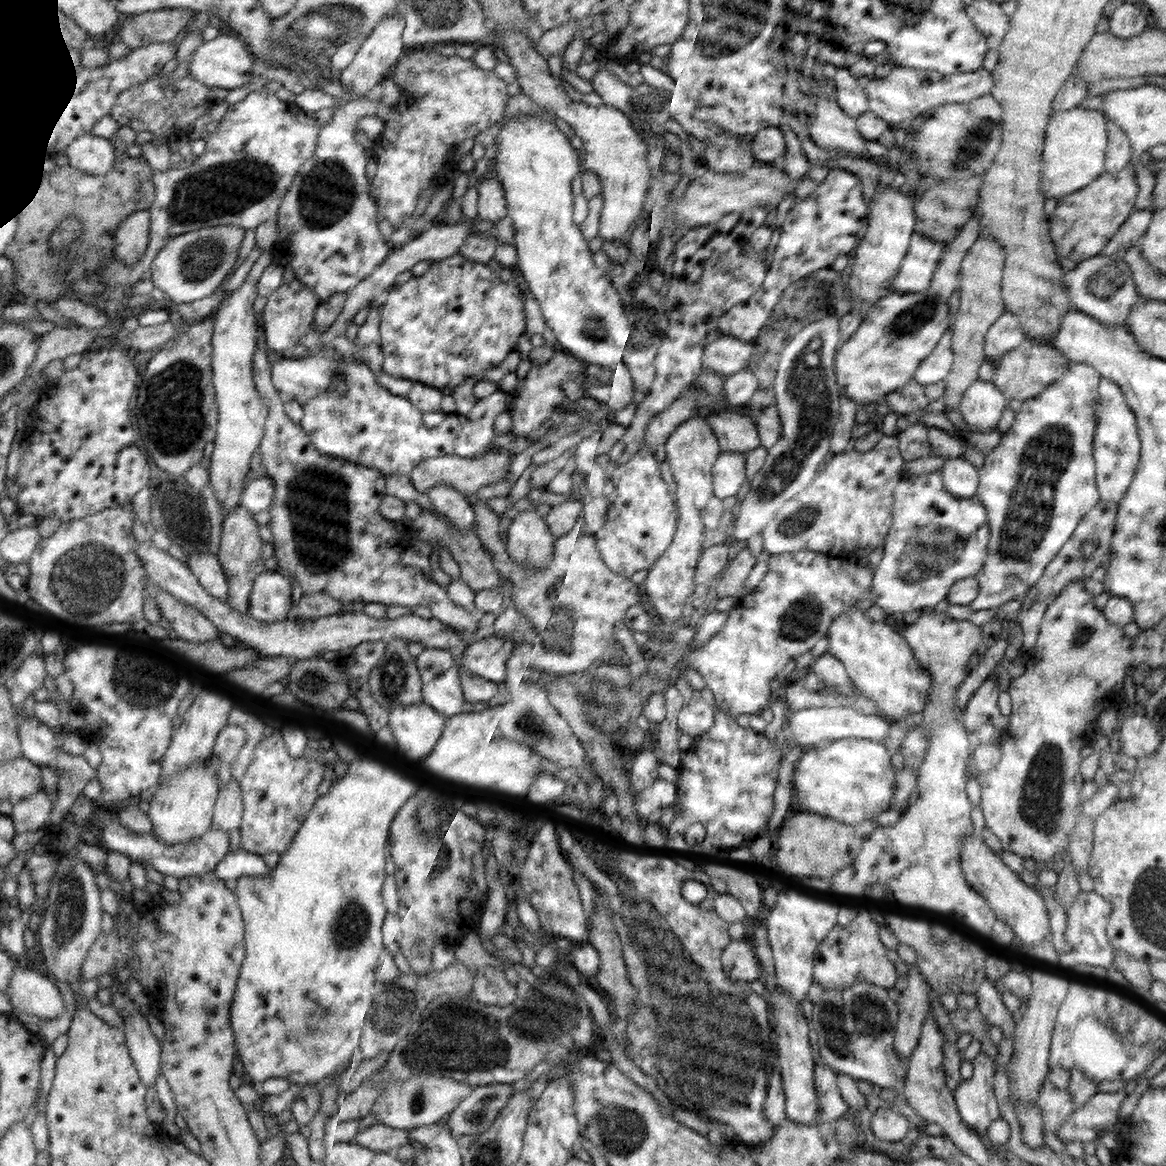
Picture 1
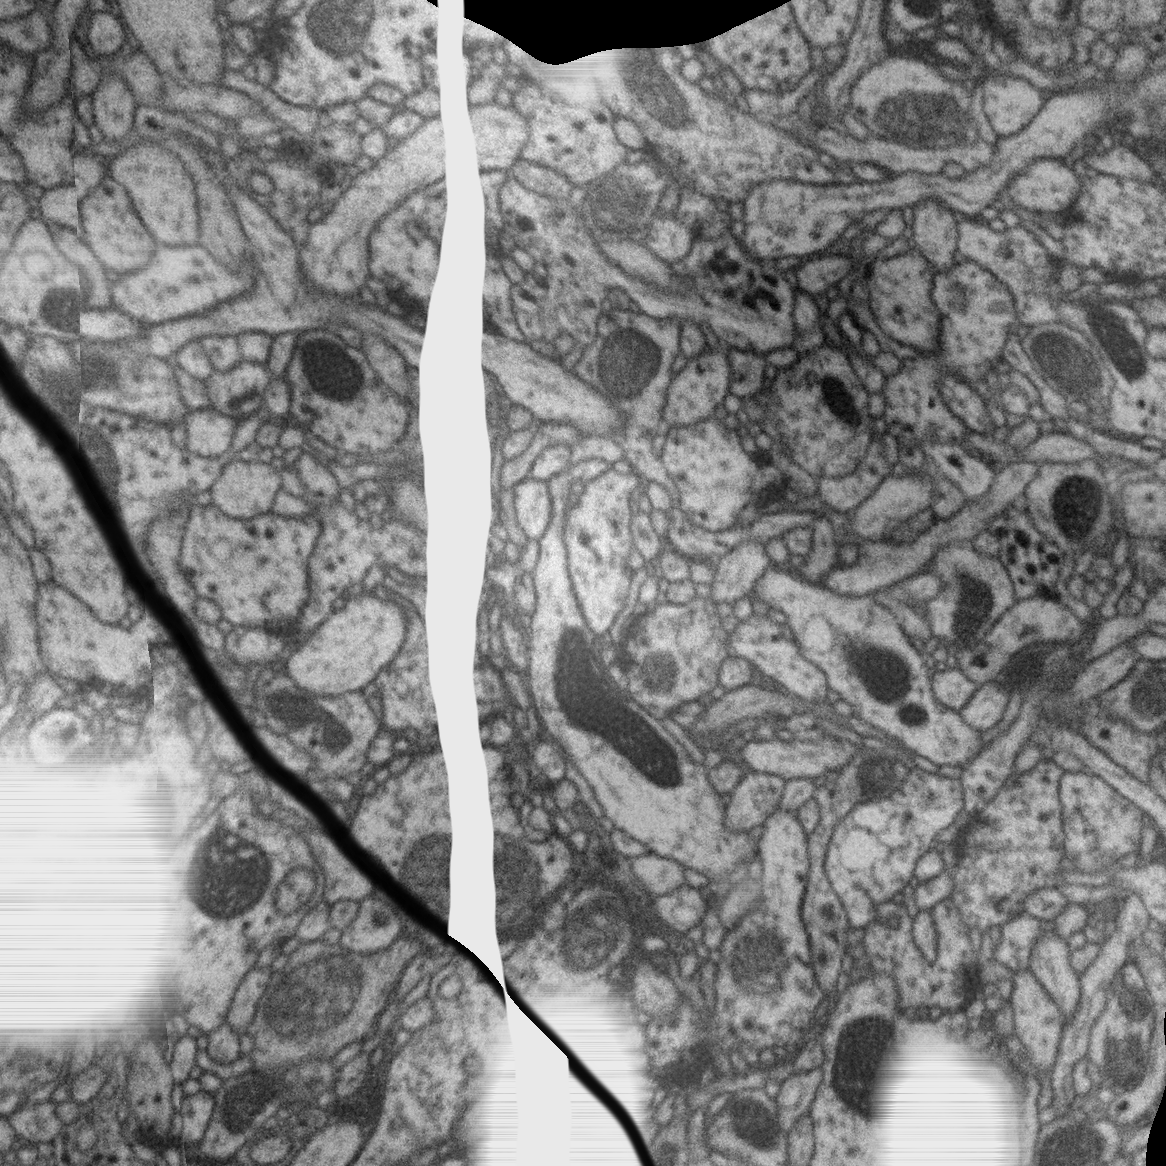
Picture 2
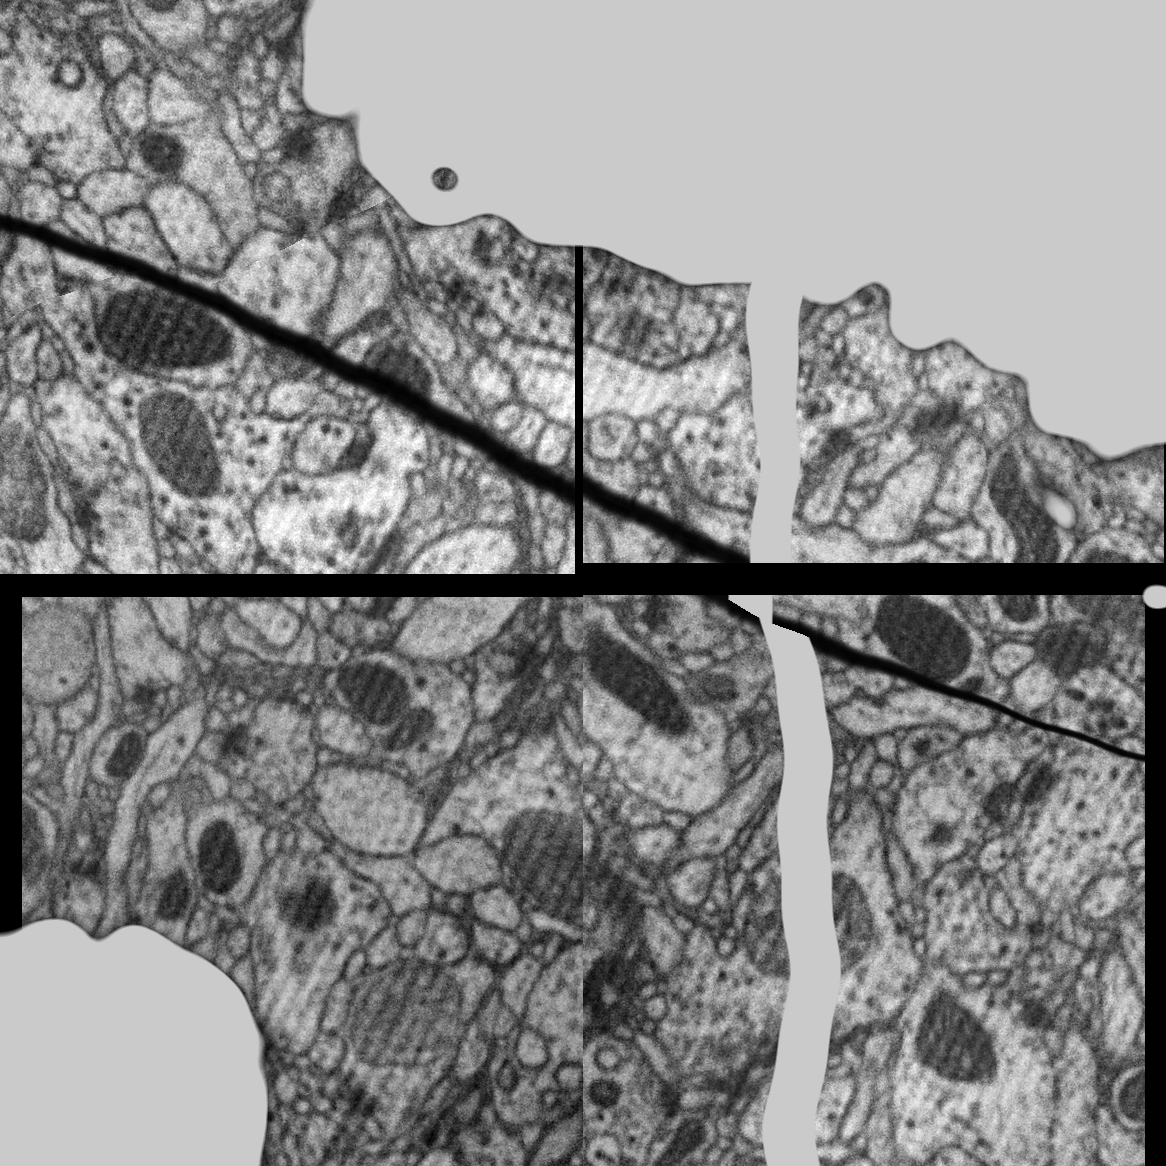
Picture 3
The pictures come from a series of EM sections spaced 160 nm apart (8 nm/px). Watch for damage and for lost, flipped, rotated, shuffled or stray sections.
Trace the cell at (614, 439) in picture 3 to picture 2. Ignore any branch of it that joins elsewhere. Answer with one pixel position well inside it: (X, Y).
(652, 790)

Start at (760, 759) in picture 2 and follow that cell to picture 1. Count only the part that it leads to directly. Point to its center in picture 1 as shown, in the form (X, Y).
(488, 657)

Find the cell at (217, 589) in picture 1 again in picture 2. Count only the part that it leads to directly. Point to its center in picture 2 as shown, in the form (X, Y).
(985, 708)

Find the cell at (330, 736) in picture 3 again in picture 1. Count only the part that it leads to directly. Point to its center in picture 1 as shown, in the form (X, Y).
(811, 726)

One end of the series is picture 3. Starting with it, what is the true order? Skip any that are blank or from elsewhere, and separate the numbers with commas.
3, 2, 1

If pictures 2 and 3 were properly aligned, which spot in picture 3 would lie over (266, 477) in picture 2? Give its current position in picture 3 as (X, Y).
(346, 432)

